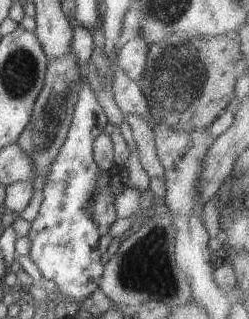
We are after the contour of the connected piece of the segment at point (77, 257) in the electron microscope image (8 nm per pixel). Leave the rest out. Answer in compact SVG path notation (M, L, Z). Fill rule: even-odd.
M72 22L72 53L78 59L82 73L78 103L72 118L66 141L62 145L52 171L46 177L43 187L44 199L29 231L30 259L38 267L44 280L50 279L57 285L56 291L68 299L84 300L99 288L105 265L100 261L100 229L94 223L90 209L94 203L94 193L98 189L100 167L94 161L94 139L103 133L108 117L98 103L94 90L88 83L88 62L94 51L92 30L80 22Z

